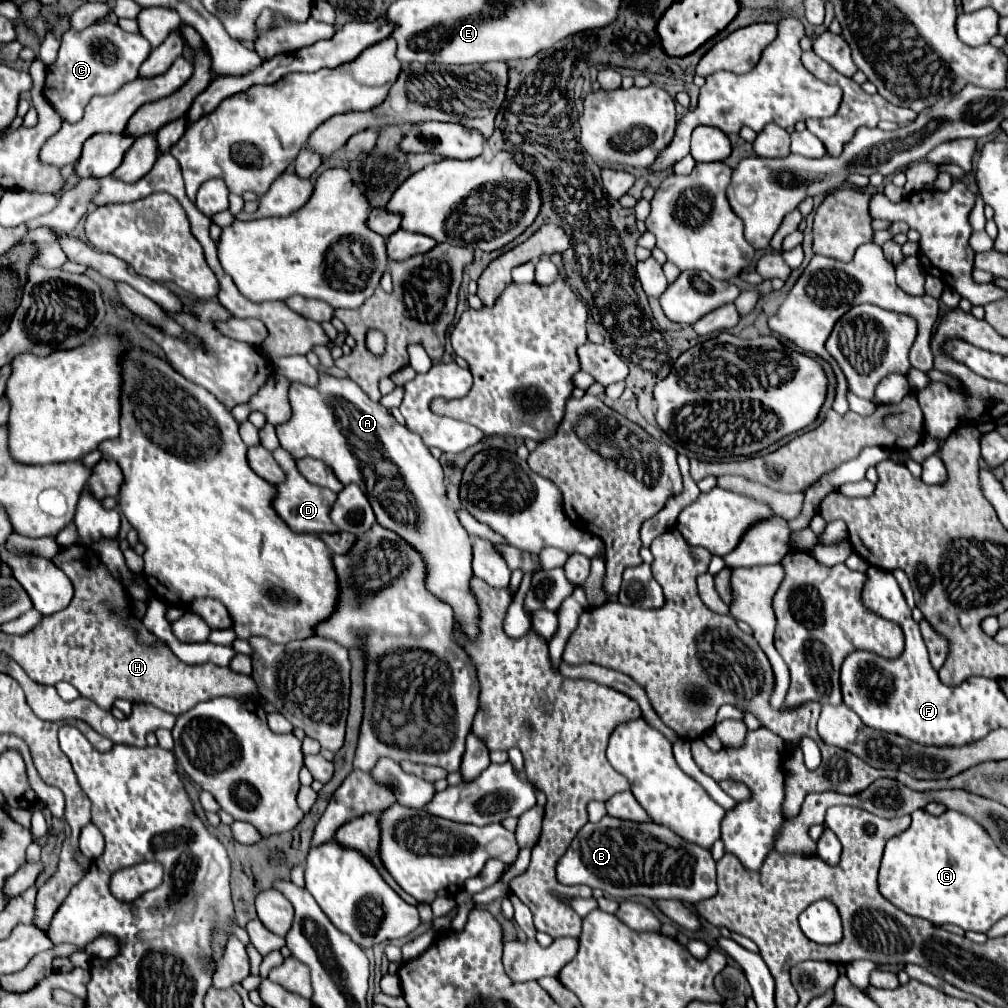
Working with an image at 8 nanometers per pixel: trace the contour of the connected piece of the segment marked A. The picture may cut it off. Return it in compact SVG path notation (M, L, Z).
M320 375L318 385L308 387L304 383L290 385L290 407L292 417L286 423L276 425L276 435L280 447L286 449L294 459L314 457L324 461L334 475L344 483L356 483L368 497L376 521L402 537L412 545L422 561L426 561L426 589L448 603L454 609L454 623L462 629L468 641L476 641L480 633L480 607L476 595L470 589L472 579L472 543L466 529L460 525L454 507L446 497L446 483L438 459L434 459L422 439L408 431L404 425L396 423L392 413L366 397L366 393L352 379L338 379L330 375Z

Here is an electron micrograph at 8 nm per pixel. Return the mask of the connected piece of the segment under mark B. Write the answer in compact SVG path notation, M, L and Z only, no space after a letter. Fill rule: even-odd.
M610 815L598 823L586 823L578 831L558 861L556 877L562 885L582 883L592 889L600 887L614 899L644 895L698 903L718 893L716 863L708 849L684 841L664 825L634 823Z

